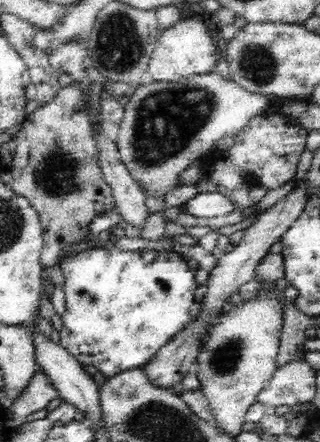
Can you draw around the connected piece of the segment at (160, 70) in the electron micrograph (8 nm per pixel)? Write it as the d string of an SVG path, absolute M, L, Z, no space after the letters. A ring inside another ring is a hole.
M200 16L180 19L174 26L160 33L160 38L150 56L147 71L156 82L180 82L196 74L210 74L218 62L216 44L208 33L206 24Z

